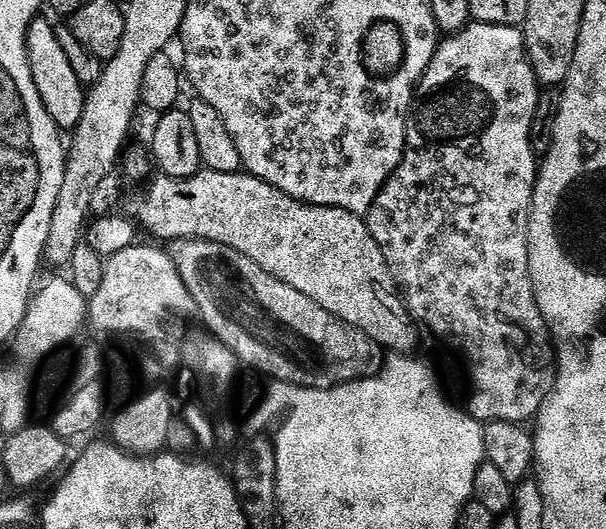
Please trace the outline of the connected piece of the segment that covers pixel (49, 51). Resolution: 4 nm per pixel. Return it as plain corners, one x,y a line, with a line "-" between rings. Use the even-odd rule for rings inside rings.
38,18
29,26
25,36
25,49
31,66
31,78
35,82
35,90
47,110
47,114
57,123
58,129
76,129
83,118
86,89
83,87
78,69
69,61
57,32
44,18
-
74,68
74,69
73,69

